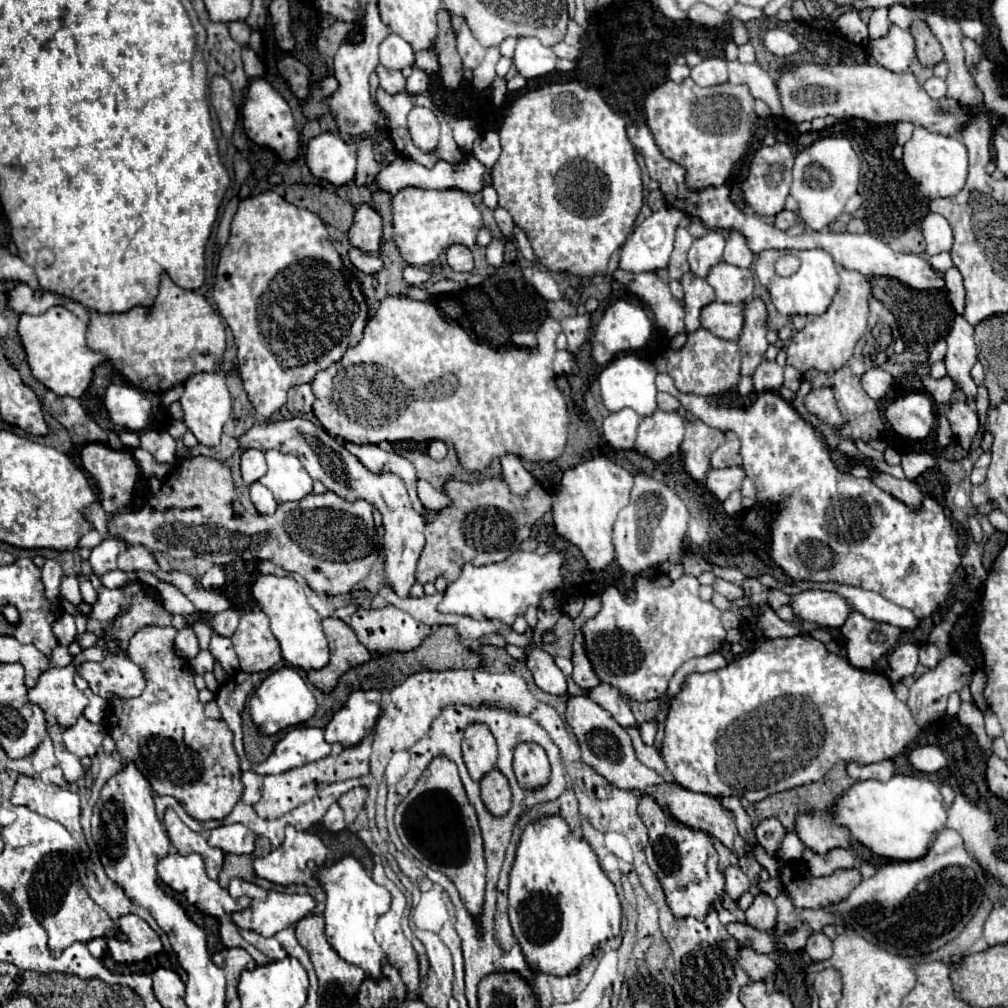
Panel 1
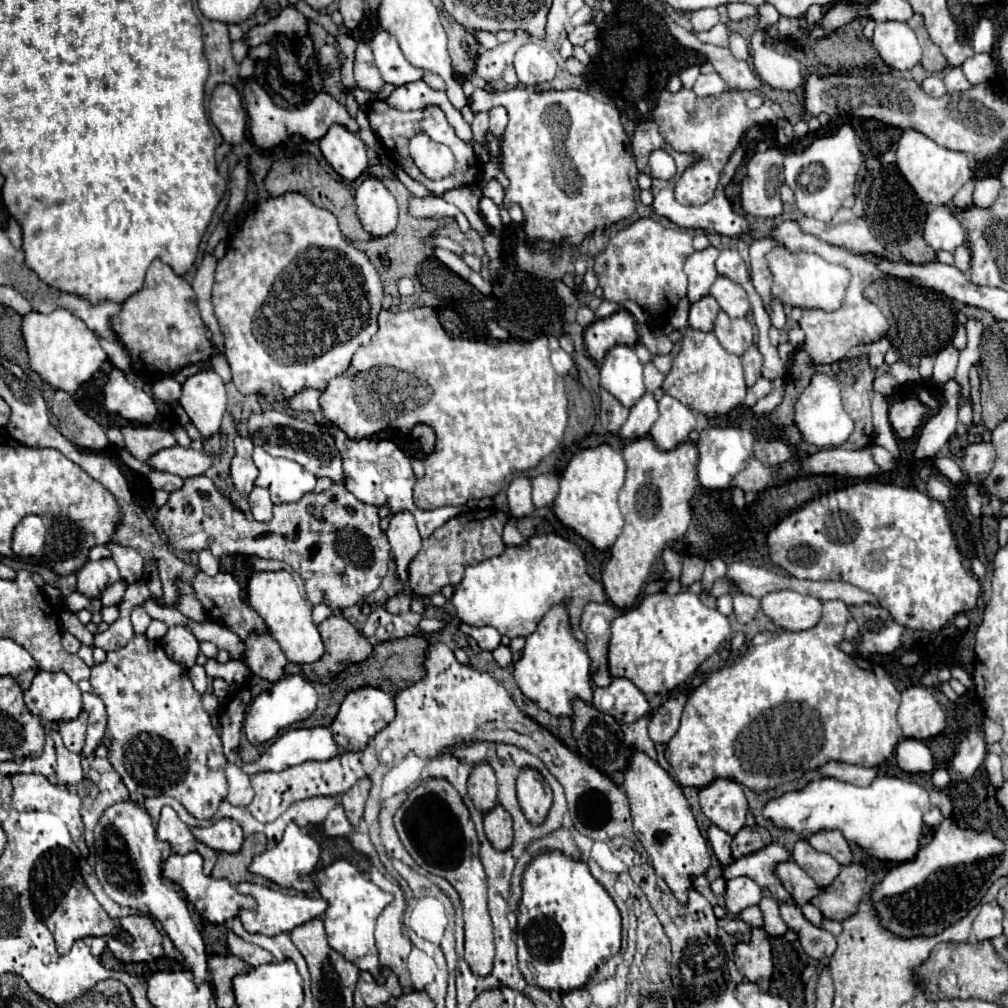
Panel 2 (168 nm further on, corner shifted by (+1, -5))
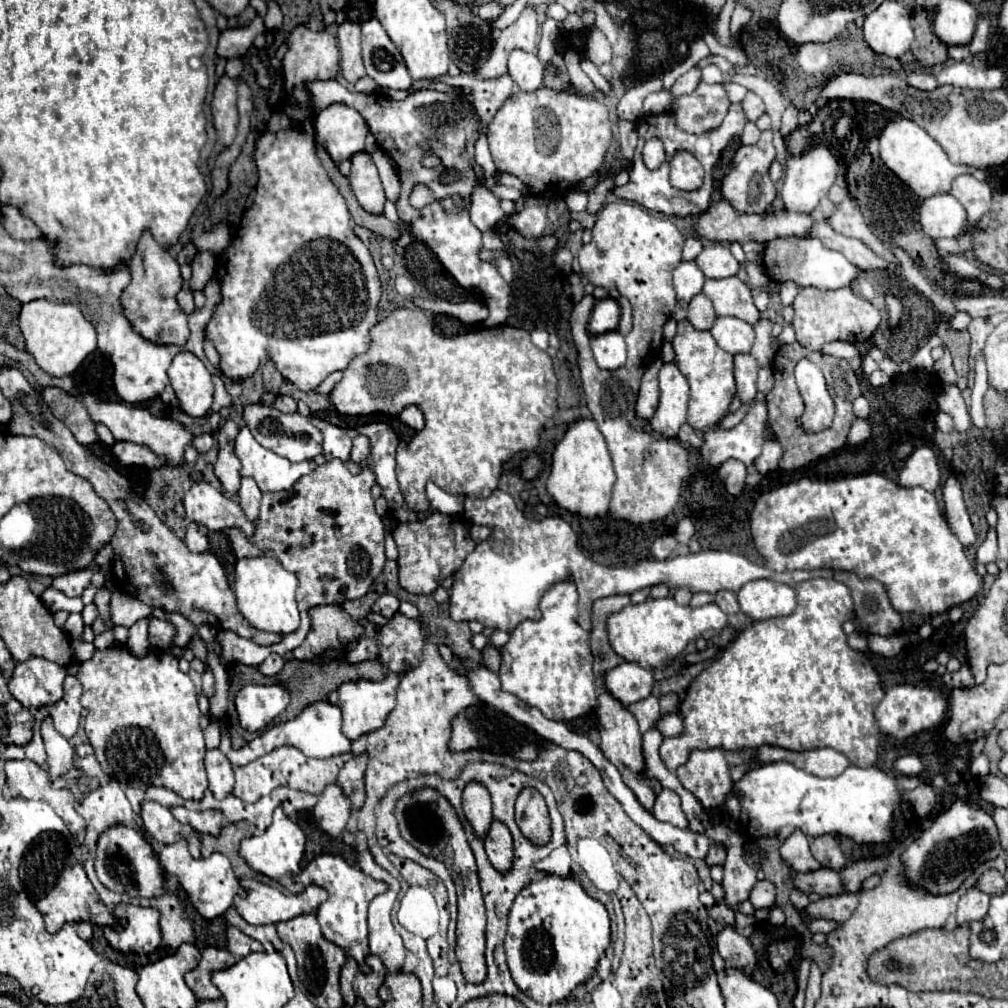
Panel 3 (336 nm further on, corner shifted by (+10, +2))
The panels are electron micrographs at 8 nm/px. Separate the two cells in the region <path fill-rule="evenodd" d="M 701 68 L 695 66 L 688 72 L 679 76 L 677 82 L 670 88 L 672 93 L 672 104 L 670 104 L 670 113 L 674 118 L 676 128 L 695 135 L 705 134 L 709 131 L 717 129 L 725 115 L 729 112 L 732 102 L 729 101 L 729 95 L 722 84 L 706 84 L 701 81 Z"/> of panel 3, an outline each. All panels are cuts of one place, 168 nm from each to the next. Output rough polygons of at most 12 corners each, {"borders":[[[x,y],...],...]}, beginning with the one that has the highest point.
{"borders":[[[695,66],[679,76],[670,88],[672,99],[692,94],[701,83]],[[724,83],[672,99],[678,130],[717,129],[731,106]]]}

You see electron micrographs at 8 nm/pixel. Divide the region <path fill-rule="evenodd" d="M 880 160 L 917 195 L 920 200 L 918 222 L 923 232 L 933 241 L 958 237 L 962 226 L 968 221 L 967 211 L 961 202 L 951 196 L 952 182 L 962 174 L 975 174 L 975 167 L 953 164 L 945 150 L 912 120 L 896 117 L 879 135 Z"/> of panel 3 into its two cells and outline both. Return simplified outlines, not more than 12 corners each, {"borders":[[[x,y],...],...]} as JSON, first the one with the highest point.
{"borders":[[[912,120],[879,135],[880,160],[920,200],[975,167],[953,164]],[[950,193],[922,199],[918,222],[933,241],[958,237],[967,211]]]}

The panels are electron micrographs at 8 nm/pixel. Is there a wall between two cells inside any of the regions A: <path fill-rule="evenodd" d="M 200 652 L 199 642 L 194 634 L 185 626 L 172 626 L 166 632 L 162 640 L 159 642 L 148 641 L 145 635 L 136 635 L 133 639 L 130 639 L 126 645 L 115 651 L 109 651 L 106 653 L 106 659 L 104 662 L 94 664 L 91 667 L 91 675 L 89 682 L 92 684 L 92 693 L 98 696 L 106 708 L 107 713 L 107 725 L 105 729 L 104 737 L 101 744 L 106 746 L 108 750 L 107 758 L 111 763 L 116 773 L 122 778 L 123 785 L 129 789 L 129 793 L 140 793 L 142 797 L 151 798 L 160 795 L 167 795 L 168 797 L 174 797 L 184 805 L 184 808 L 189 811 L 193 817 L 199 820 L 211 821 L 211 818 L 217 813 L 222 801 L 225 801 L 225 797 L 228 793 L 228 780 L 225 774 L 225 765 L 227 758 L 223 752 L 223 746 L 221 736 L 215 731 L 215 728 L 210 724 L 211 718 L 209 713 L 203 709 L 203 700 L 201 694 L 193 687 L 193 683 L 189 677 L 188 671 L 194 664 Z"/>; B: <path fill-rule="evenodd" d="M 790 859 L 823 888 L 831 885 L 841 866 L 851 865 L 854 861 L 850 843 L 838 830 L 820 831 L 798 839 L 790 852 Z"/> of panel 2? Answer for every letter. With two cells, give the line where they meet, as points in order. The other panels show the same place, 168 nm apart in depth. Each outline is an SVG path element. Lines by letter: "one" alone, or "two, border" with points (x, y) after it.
A: two, border (159, 642), (167, 656), (188, 670)
B: two, border (807, 837), (809, 844), (814, 849), (829, 854), (840, 866)

